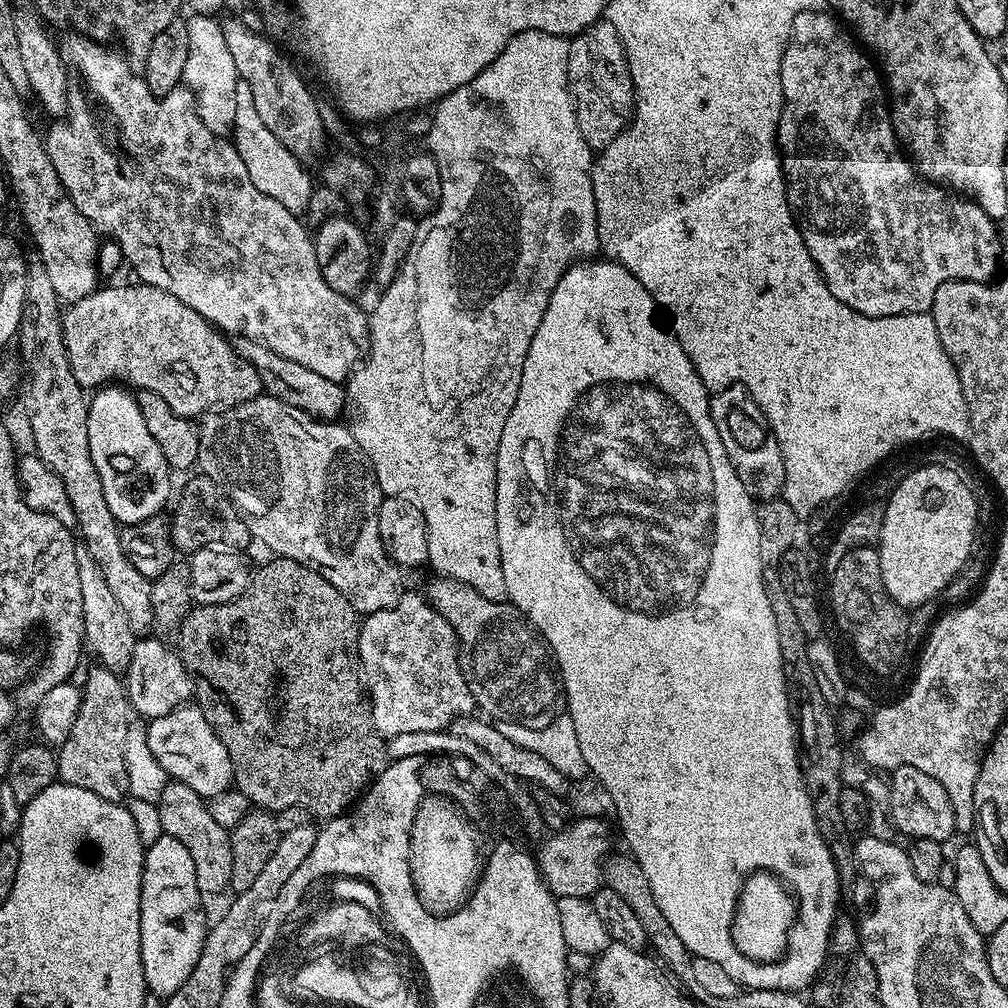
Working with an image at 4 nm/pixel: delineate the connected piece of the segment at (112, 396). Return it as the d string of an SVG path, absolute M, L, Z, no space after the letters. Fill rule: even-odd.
M104 386L97 392L100 393L88 400L86 418L90 458L98 470L98 478L102 478L102 494L106 494L106 506L110 506L110 514L114 514L121 525L137 524L161 511L160 507L167 502L172 492L173 473L166 458L162 458L162 450L158 450L158 442L154 442L150 430L146 430L146 418L142 418L136 396L124 386Z

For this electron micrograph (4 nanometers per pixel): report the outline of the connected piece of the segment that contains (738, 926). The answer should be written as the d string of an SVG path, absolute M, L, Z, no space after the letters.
M753 872L740 888L736 917L732 920L732 941L752 960L779 960L788 946L788 932L796 921L797 901L783 880L771 872Z

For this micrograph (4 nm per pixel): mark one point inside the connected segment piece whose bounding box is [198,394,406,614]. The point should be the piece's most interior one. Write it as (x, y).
(308, 493)

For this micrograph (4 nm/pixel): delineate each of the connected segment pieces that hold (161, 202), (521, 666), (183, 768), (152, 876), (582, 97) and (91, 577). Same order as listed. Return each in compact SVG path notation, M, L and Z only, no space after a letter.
M68 34L62 40L62 55L69 65L72 64L80 71L80 76L84 79L84 84L104 103L104 108L116 119L116 124L120 127L120 140L124 143L124 152L132 159L132 169L127 172L120 165L120 160L108 149L106 141L100 137L100 128L96 125L96 120L92 117L92 112L88 109L88 104L84 100L69 101L69 109L63 118L57 119L56 123L56 144L50 148L44 148L54 166L54 170L60 179L60 185L64 187L64 193L72 199L78 214L88 220L88 224L93 231L101 237L107 238L111 243L120 247L120 255L136 271L135 279L142 284L149 284L155 288L165 288L178 302L190 306L209 324L220 329L223 333L241 332L239 335L246 340L254 340L258 344L265 344L274 354L286 358L290 362L298 362L298 366L306 366L306 370L314 370L314 374L322 374L322 378L330 378L337 382L347 381L351 376L353 368L357 367L362 360L362 350L368 347L368 316L365 313L352 312L353 301L347 296L338 294L326 286L322 278L322 270L318 270L318 258L316 257L316 246L309 229L302 223L301 217L295 212L286 210L282 202L274 202L254 182L250 182L250 174L246 170L246 162L238 154L235 143L231 139L223 136L216 136L202 122L202 118L196 113L196 100L192 97L192 92L183 86L170 90L165 96L155 96L148 88L148 83L144 81L143 75L137 74L128 67L127 59L119 51L107 52L103 43L89 40L87 36L79 34Z
M436 574L431 578L433 580L426 589L428 601L454 630L456 642L460 645L460 665L470 686L470 694L476 700L476 708L487 719L501 725L517 724L541 732L553 724L562 712L562 685L552 649L545 644L543 636L511 602L482 598L482 594L466 586L466 582L458 582L449 576Z
M187 703L168 714L151 717L147 724L146 739L150 754L158 758L162 770L166 770L171 779L181 780L190 786L190 790L205 798L222 794L233 787L230 754L226 754L226 746L222 746L200 707Z
M163 834L157 836L153 844L147 845L144 853L140 891L140 945L145 989L153 996L167 998L175 994L178 986L182 986L182 982L186 982L186 978L190 978L194 971L194 962L198 962L198 954L202 954L206 923L204 924L204 908L200 905L202 894L194 878L194 858L190 858L186 846L182 846L178 838Z
M608 19L596 20L571 37L568 46L568 88L572 91L578 130L582 130L582 138L586 138L589 148L599 150L610 146L633 115L634 89L622 38L618 38L618 30L614 30Z
M80 546L76 549L78 566L78 582L82 588L82 618L84 619L84 639L87 647L97 656L99 663L117 674L123 673L132 656L132 645L136 643L137 633L132 631L130 622L126 622L126 614L122 614L122 606L118 606L110 586L106 586L102 570L94 562L88 549Z

